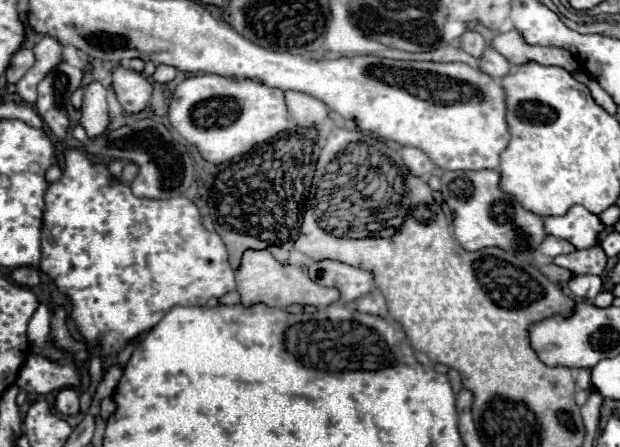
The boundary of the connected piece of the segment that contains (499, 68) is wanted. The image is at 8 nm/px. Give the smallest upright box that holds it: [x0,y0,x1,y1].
[480,47,510,77]

